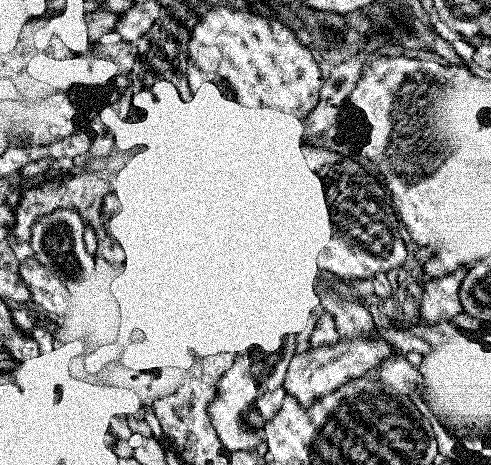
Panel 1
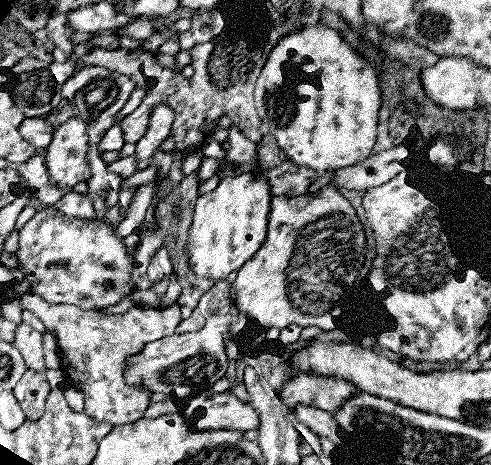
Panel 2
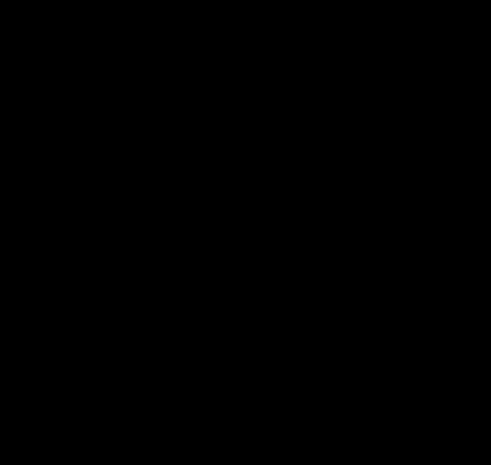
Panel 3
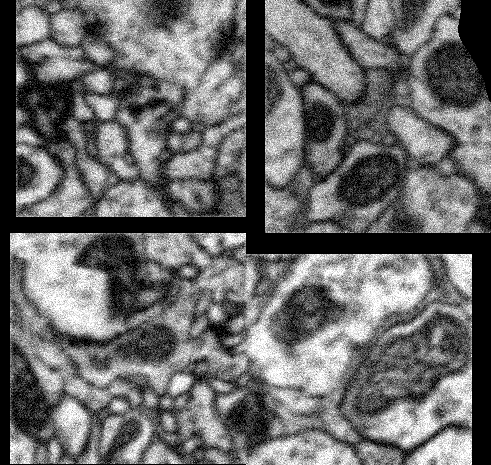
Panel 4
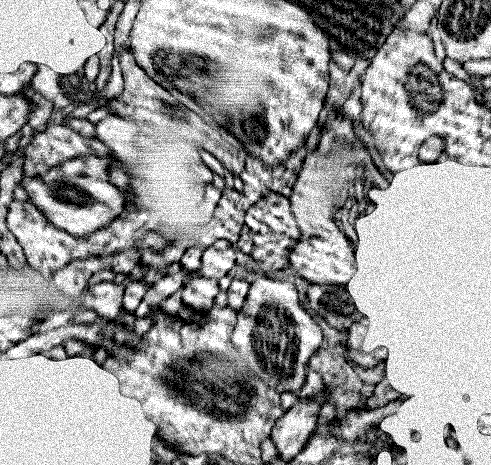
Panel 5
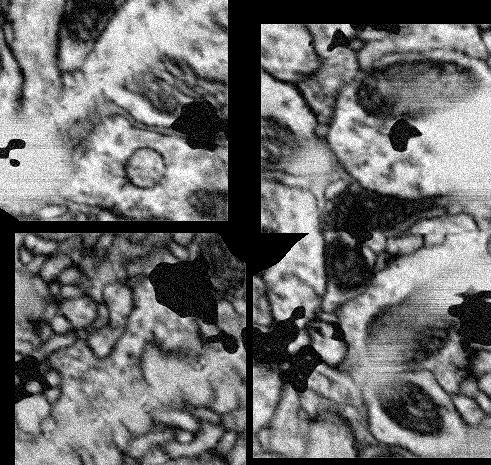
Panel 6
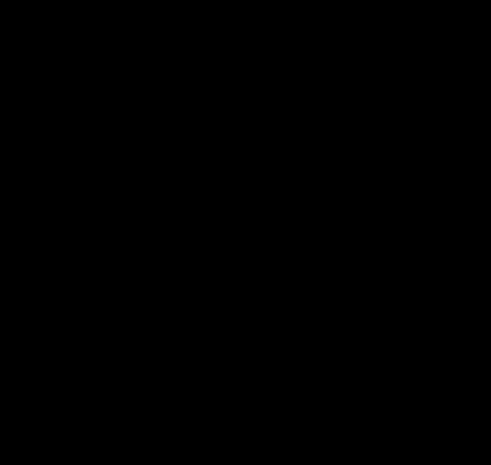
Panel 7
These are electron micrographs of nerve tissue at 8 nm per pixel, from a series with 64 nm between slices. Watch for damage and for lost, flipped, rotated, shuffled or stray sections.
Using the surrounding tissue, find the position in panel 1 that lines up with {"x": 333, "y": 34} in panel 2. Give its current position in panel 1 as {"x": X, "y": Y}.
{"x": 223, "y": 0}

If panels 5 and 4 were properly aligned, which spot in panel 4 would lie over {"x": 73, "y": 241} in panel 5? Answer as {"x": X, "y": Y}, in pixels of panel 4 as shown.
{"x": 58, "y": 177}

